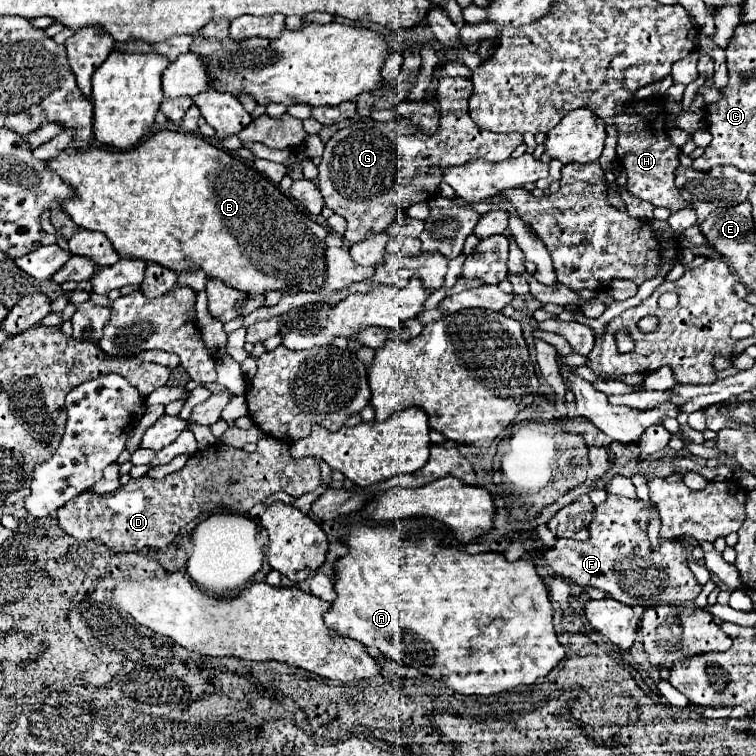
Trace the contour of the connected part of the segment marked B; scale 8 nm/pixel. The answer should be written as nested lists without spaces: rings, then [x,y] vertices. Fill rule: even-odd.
[[[159,131],[129,151],[107,151],[103,147],[87,147],[69,155],[63,151],[55,161],[49,161],[49,169],[75,189],[75,201],[69,201],[63,211],[79,227],[103,233],[121,257],[151,261],[175,273],[201,269],[207,277],[245,293],[287,291],[291,287],[313,291],[325,281],[325,237],[329,229],[301,211],[255,167],[201,137]]]

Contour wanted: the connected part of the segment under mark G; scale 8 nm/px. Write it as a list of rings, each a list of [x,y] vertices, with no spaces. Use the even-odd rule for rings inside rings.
[[[443,77],[439,79],[439,87],[437,87],[437,103],[439,103],[439,113],[441,113],[441,125],[439,125],[439,133],[437,135],[423,135],[417,133],[415,127],[411,125],[409,119],[399,119],[399,121],[389,121],[389,123],[379,123],[379,121],[359,121],[353,123],[345,129],[339,129],[325,145],[321,163],[319,163],[319,191],[325,199],[325,205],[331,207],[337,215],[347,219],[347,231],[345,231],[345,239],[351,243],[363,241],[367,237],[367,233],[381,233],[385,231],[397,217],[403,217],[405,211],[413,205],[421,201],[421,193],[425,197],[431,197],[441,179],[441,169],[445,167],[455,167],[455,165],[463,165],[471,159],[487,159],[487,161],[503,161],[507,157],[511,157],[511,153],[523,143],[523,135],[521,133],[505,133],[505,135],[495,135],[495,133],[487,133],[483,129],[479,129],[471,117],[469,117],[469,109],[467,109],[467,101],[471,95],[471,79],[467,77]]]

